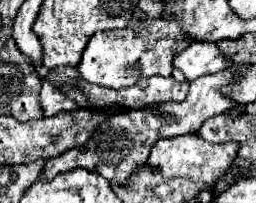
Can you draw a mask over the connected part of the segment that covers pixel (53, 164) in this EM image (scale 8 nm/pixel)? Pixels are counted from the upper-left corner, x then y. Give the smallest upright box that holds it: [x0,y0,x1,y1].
[39,66,239,184]

